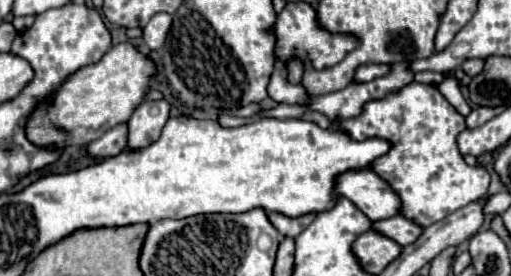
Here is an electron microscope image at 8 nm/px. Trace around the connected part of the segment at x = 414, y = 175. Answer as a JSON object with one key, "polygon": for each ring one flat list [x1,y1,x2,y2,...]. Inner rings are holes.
{"polygon":[[413,82,399,92,387,94,383,100,365,104,363,112,355,120,341,122,341,128,351,132,355,140,365,140,367,136,391,140,391,152,383,160,375,160,373,172,401,196,401,214,425,228,487,194,489,172,465,164,457,148,457,134,467,128,465,116,447,102,437,86]]}

